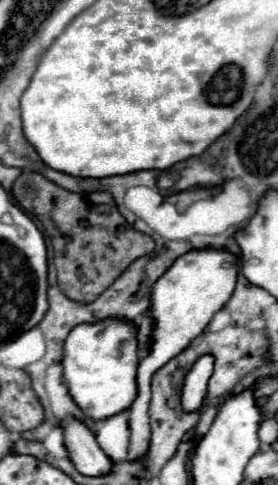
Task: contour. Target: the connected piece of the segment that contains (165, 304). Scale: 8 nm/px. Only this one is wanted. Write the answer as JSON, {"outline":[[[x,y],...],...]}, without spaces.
{"outline":[[[201,248],[191,250],[155,282],[155,288],[151,292],[151,316],[155,320],[153,328],[153,346],[151,352],[141,358],[139,370],[137,370],[137,398],[129,408],[129,456],[127,460],[135,460],[135,456],[143,456],[147,452],[147,440],[151,440],[151,428],[149,428],[149,402],[151,402],[151,378],[153,374],[163,368],[171,358],[175,358],[179,352],[191,344],[211,322],[215,312],[227,304],[231,298],[231,292],[235,290],[237,282],[237,256],[227,250],[215,250],[215,248]]]}

